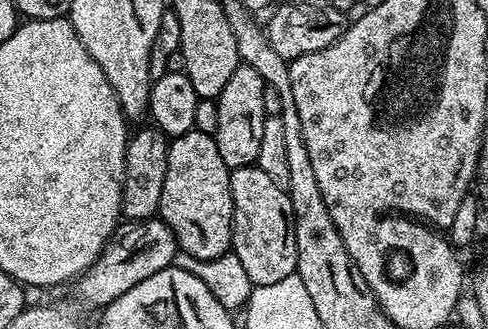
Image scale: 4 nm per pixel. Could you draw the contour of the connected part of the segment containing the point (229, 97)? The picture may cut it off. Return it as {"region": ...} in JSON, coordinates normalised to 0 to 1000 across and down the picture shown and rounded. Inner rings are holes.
{"region":[[[490,195],[475,240],[459,258],[459,277],[443,298],[447,322],[447,395],[436,404],[439,432],[451,447],[459,495],[475,520],[518,502],[533,471],[533,422],[541,422],[541,374],[549,353],[545,334],[549,261],[523,204]]]}

